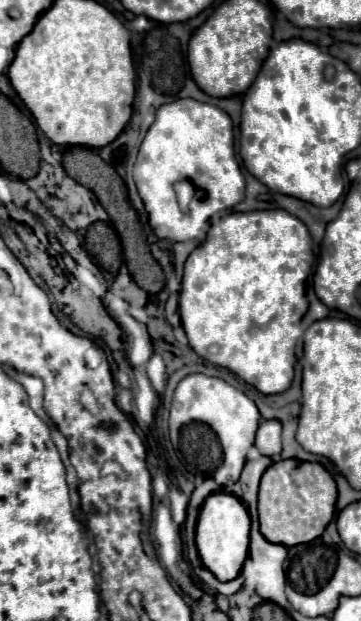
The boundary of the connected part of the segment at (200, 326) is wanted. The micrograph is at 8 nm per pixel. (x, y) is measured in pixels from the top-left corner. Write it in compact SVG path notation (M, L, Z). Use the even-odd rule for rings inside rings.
M268 209L268 211L248 211L248 212L230 212L224 217L220 217L218 221L212 223L208 235L206 235L206 241L202 245L198 245L190 257L186 259L184 265L184 273L182 277L182 289L180 289L180 319L182 327L188 335L188 343L190 347L200 355L204 357L206 361L210 361L212 365L218 365L218 367L226 367L230 369L232 373L236 373L240 379L244 379L246 383L254 385L260 393L266 393L266 395L272 395L272 393L284 393L290 383L292 383L292 377L294 377L294 363L296 363L296 355L294 355L294 349L296 349L296 341L298 337L302 335L302 329L298 329L298 323L300 319L304 317L304 313L308 311L308 299L306 296L306 282L309 278L315 257L312 251L312 239L310 239L310 233L306 229L306 225L286 213L284 209Z

